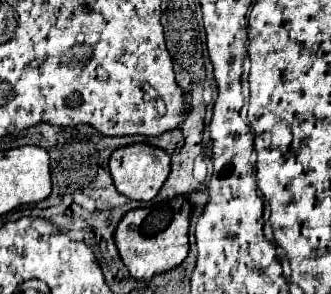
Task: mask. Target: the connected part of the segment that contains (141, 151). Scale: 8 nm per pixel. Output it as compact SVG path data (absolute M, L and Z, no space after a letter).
M130 144L124 148L116 148L116 152L112 152L108 166L114 186L120 194L132 200L152 200L170 174L170 156L164 150L150 144Z

